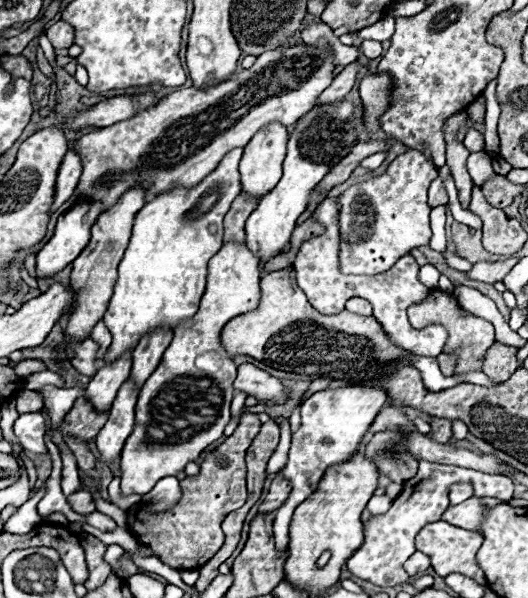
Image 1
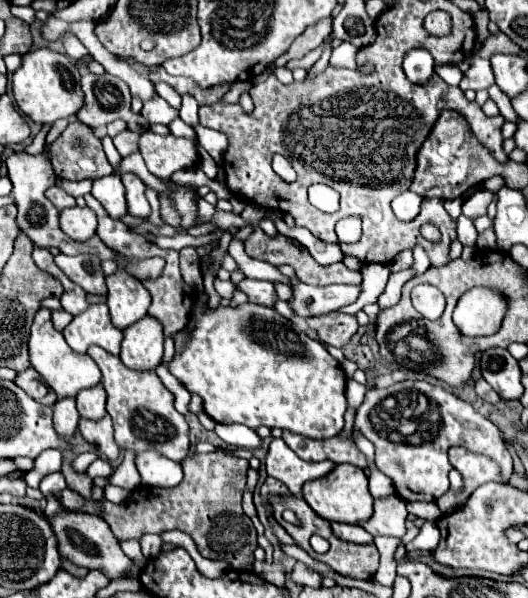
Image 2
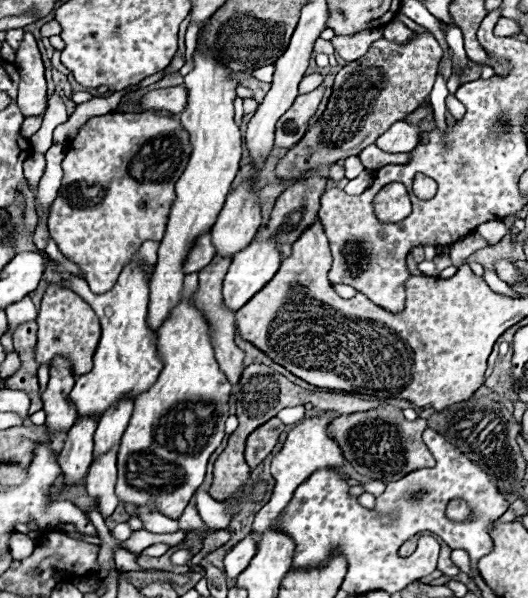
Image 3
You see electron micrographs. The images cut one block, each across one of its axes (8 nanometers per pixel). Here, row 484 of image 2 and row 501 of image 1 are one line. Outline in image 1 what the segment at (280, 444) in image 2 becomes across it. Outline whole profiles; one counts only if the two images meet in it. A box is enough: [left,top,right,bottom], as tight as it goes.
[274,384,388,552]

